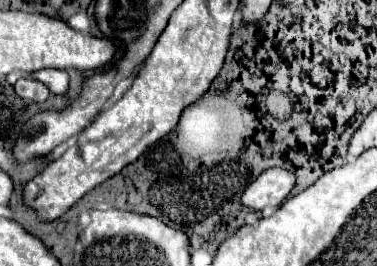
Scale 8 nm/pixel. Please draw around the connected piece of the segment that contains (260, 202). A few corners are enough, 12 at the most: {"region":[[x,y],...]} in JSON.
{"region":[[266,169],[246,187],[240,203],[276,209],[296,179],[286,169]]}

